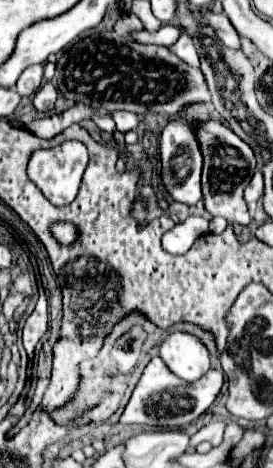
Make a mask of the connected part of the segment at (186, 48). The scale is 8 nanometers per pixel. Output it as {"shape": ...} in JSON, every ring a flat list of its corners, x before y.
{"shape":[[183,32,181,38,177,40,177,44,173,44,169,50,171,50,173,54,177,54,181,60,185,60,187,64,191,64,191,66,199,66,197,50,195,50,195,46,193,46,193,42,191,42,191,36,187,36,185,32]]}

